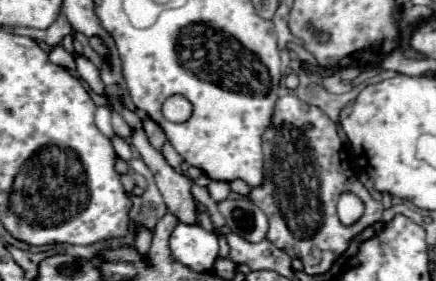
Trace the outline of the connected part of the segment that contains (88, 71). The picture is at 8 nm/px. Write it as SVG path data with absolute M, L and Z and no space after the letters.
M73 52L73 58L75 58L75 64L77 64L77 72L79 76L93 88L93 92L103 92L103 82L99 78L99 70L83 56L83 54L77 54Z

